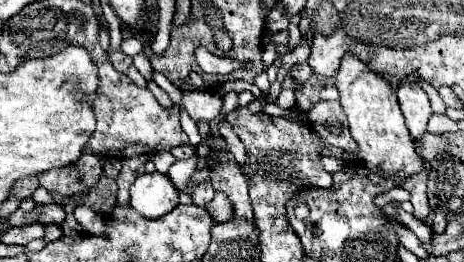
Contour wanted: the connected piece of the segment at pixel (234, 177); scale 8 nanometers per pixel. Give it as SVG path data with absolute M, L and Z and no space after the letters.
M220 151L218 167L212 171L212 185L216 191L224 191L232 203L236 217L244 217L246 221L254 221L252 205L248 197L248 183L238 165L234 165L234 157L230 151Z

